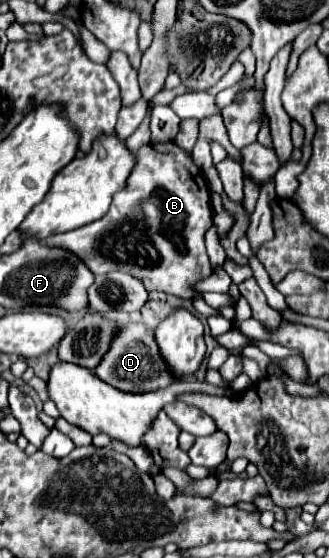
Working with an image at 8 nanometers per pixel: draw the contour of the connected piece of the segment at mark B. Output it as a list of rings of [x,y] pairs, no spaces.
[[[150,143],[136,151],[134,169],[126,181],[126,187],[112,197],[110,211],[80,229],[52,235],[40,241],[46,247],[58,247],[74,253],[94,275],[110,271],[126,271],[144,281],[148,291],[164,291],[182,299],[192,299],[192,285],[212,273],[210,261],[204,249],[204,235],[212,227],[210,189],[206,197],[206,181],[200,167],[194,165],[192,155],[176,143]]]

